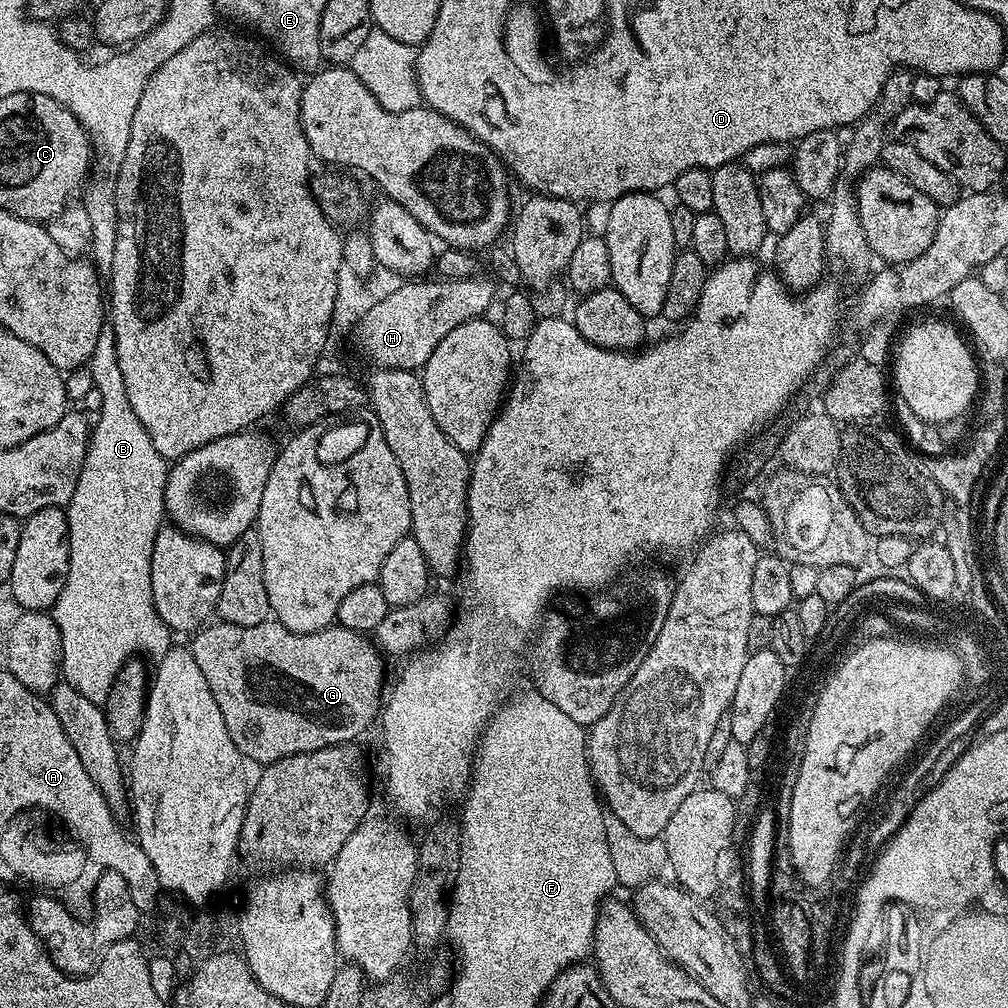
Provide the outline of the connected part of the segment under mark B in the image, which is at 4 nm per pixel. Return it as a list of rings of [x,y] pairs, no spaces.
[[[106,326],[98,334],[98,343],[86,367],[93,376],[95,395],[100,395],[100,417],[91,425],[88,453],[80,471],[78,486],[72,501],[66,505],[70,542],[68,573],[62,594],[52,605],[50,615],[61,632],[63,679],[87,698],[104,702],[125,664],[139,656],[161,658],[174,644],[174,633],[166,627],[162,618],[158,618],[150,590],[154,542],[166,520],[164,495],[170,464],[162,458],[162,454],[158,454],[158,450],[154,450],[154,442],[150,442],[146,426],[142,426],[142,422],[138,422],[138,414],[130,410],[130,397],[126,394],[126,382],[122,379],[122,366],[118,366],[118,350],[111,327]]]

